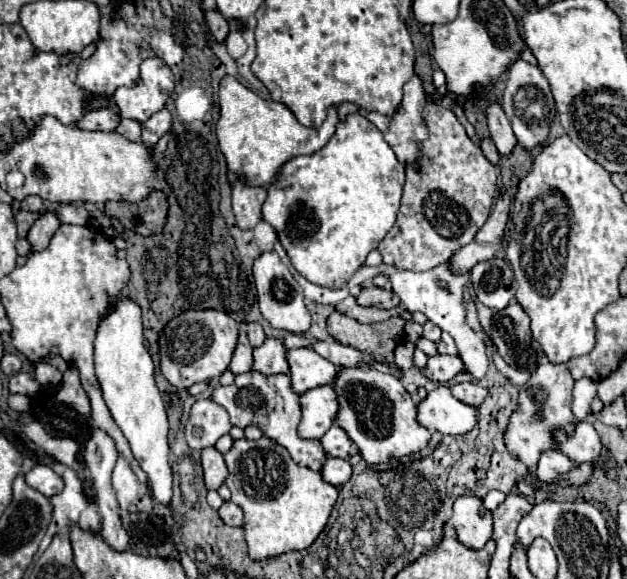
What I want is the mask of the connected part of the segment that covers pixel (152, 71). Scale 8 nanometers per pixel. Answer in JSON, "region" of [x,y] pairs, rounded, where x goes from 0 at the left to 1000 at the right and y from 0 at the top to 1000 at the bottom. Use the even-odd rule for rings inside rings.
{"region":[[[231,102],[225,112],[225,140],[215,150],[190,150],[180,164],[187,185],[190,185],[190,199],[196,206],[215,206],[222,212],[234,209],[244,195],[257,192],[263,174],[270,171],[270,164],[276,161],[276,126],[266,112],[260,112],[254,102]]]}

